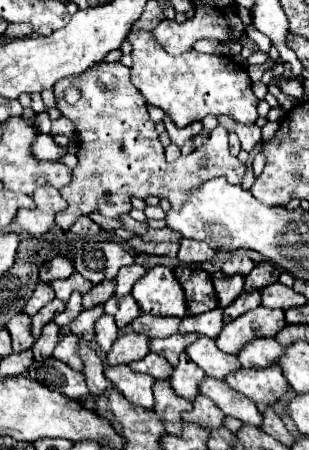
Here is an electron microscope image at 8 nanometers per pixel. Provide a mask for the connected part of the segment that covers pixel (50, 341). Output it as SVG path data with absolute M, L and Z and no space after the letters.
M48 322L44 328L42 328L42 334L40 338L34 342L32 346L32 352L34 352L34 360L44 360L44 358L50 358L52 356L52 350L60 338L58 334L58 324L54 322Z

